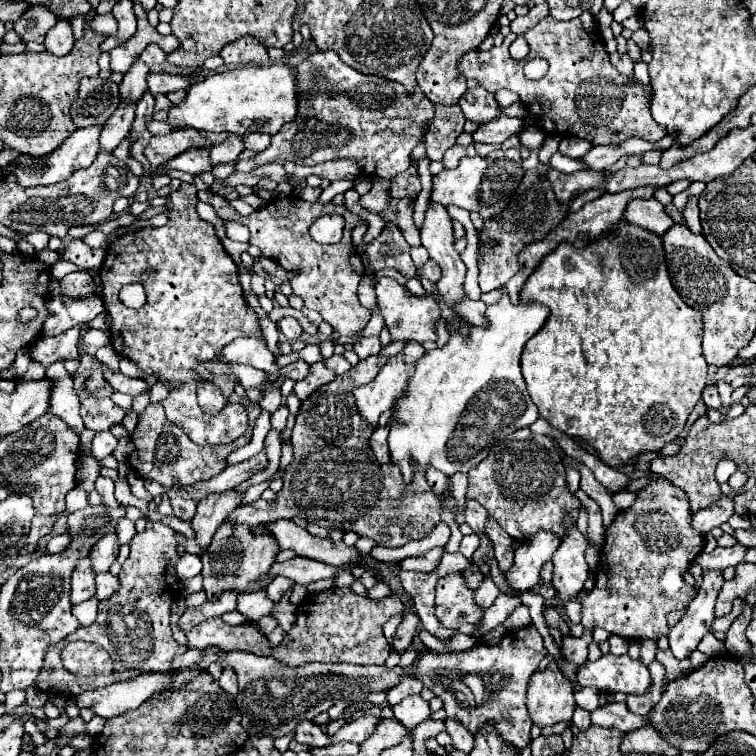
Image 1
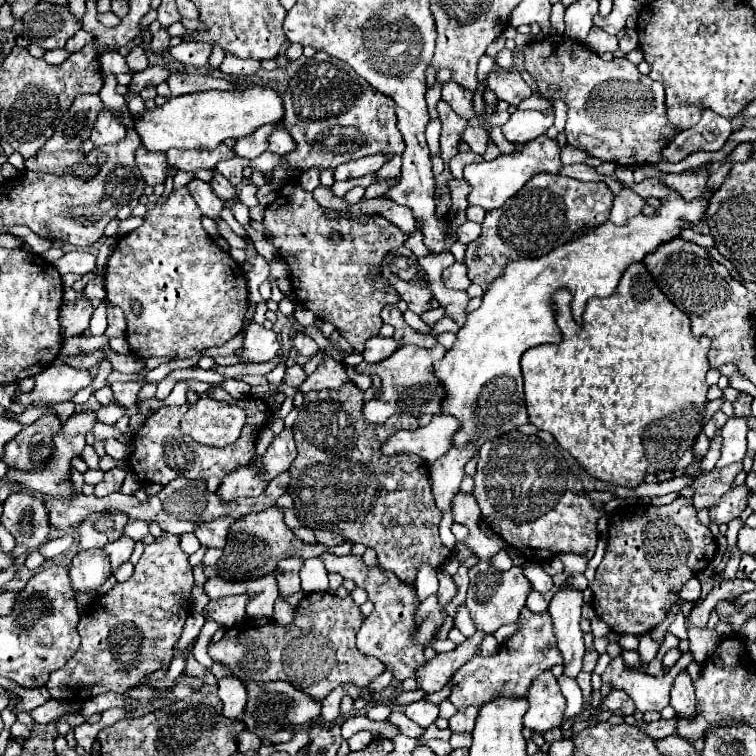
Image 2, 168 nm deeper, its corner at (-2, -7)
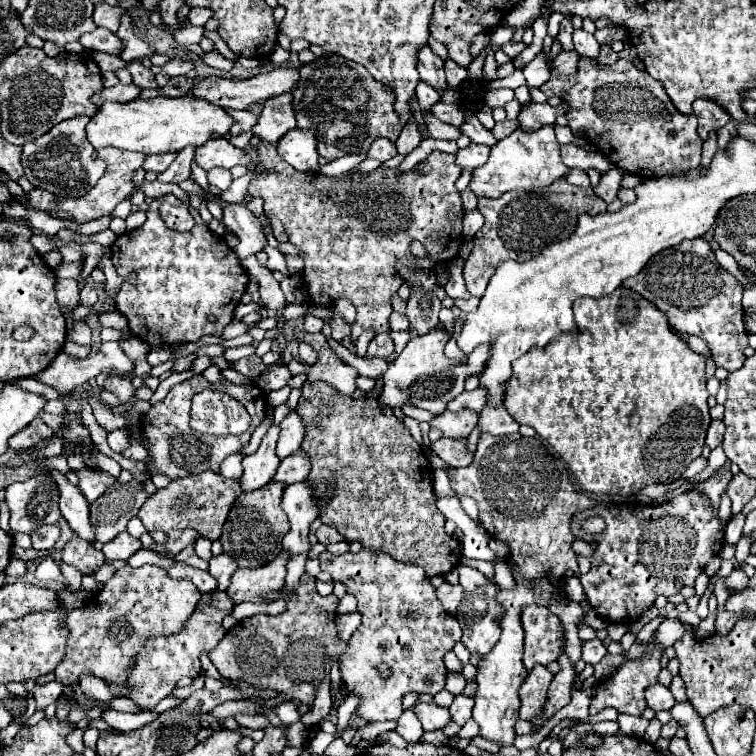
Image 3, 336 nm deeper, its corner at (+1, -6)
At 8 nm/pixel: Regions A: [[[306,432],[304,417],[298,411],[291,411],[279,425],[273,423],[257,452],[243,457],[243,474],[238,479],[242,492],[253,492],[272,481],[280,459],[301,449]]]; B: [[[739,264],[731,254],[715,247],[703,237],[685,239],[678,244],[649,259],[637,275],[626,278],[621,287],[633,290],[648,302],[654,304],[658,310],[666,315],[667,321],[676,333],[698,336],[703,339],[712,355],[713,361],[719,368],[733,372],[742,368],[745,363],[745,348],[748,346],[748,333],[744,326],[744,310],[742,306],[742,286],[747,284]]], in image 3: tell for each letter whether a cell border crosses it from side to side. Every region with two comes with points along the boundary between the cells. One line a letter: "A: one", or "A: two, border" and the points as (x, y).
A: two, border (279, 425), (279, 435), (275, 447), (275, 453), (279, 459)
B: two, border (715, 247), (713, 253), (716, 261), (742, 285)

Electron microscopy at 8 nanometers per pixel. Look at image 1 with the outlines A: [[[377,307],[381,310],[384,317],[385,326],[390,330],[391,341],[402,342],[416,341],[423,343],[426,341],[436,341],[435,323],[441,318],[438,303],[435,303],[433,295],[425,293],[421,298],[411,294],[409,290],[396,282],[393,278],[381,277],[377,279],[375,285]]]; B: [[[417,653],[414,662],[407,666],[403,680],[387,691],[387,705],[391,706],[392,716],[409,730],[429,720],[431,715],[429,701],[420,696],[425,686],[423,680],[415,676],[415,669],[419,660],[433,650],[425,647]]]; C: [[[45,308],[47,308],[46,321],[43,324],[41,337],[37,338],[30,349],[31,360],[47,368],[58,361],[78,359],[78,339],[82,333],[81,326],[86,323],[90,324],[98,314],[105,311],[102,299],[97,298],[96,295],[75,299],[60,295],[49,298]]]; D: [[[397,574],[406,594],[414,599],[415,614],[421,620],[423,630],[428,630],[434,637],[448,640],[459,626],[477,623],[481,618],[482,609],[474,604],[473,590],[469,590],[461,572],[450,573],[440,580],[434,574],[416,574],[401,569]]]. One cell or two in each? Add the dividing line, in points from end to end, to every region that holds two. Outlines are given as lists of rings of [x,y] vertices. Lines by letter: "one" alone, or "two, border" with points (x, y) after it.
A: one
B: two, border (419, 695), (408, 695), (391, 707)
C: two, border (80, 327), (74, 326), (57, 335), (42, 335)
D: two, border (438, 580), (434, 592), (434, 612), (437, 619), (444, 626), (454, 631)

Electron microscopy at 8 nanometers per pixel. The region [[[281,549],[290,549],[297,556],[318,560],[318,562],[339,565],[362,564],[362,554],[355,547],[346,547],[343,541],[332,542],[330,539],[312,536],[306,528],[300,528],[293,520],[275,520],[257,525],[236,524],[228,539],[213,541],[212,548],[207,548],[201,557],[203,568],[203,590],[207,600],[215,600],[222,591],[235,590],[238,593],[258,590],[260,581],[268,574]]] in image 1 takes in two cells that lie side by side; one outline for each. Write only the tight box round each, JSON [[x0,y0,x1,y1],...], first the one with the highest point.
[[267,520,362,565],[201,523,281,600]]

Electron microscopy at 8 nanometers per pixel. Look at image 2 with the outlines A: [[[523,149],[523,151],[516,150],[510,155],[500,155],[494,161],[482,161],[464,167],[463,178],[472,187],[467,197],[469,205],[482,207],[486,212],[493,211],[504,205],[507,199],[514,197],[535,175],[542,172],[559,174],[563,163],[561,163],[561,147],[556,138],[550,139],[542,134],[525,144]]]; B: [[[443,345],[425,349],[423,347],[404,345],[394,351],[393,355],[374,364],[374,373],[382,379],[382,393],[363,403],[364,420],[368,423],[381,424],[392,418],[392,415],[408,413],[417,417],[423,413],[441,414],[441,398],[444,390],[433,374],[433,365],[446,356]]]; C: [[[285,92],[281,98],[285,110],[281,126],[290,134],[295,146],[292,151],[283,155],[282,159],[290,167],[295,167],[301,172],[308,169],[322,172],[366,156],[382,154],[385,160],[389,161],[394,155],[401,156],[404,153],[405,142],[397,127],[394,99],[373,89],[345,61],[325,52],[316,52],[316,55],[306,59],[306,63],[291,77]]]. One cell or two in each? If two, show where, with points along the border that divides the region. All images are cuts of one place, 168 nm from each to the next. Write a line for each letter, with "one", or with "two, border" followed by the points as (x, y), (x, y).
A: one
B: one
C: one

